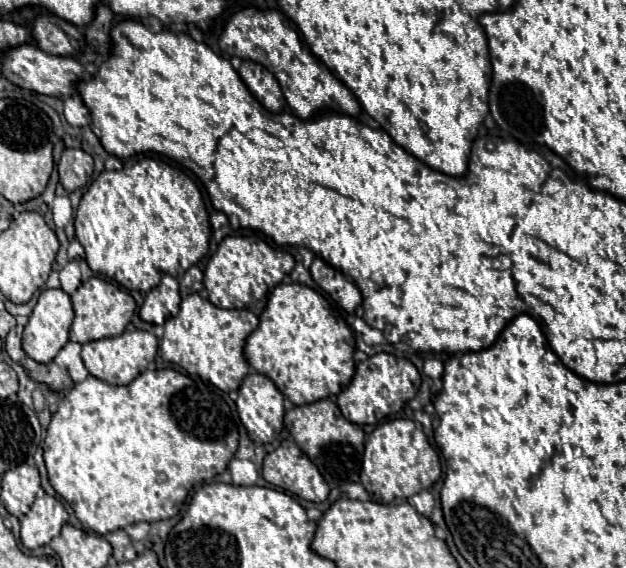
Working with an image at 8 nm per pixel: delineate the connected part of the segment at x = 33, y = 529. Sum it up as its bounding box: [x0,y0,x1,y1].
[21,494,67,550]

